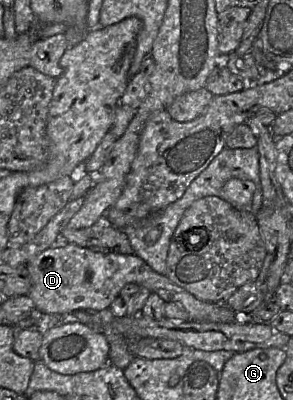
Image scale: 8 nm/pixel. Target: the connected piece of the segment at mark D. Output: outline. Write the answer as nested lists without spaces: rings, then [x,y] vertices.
[[[67,244],[66,246],[50,247],[41,252],[26,264],[26,269],[31,277],[31,288],[27,295],[33,301],[34,309],[43,314],[62,315],[76,311],[99,312],[108,309],[113,300],[119,296],[121,289],[125,285],[133,283],[157,294],[166,303],[182,305],[192,322],[234,323],[236,321],[235,311],[230,306],[197,299],[182,287],[172,283],[166,275],[163,276],[153,271],[135,254],[121,255],[99,252]]]

